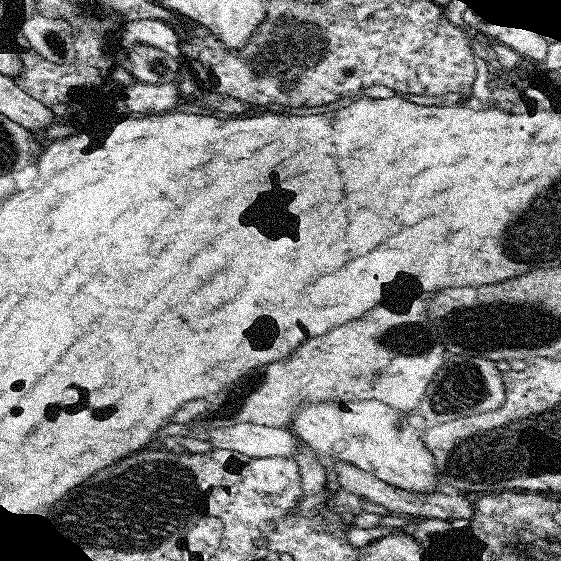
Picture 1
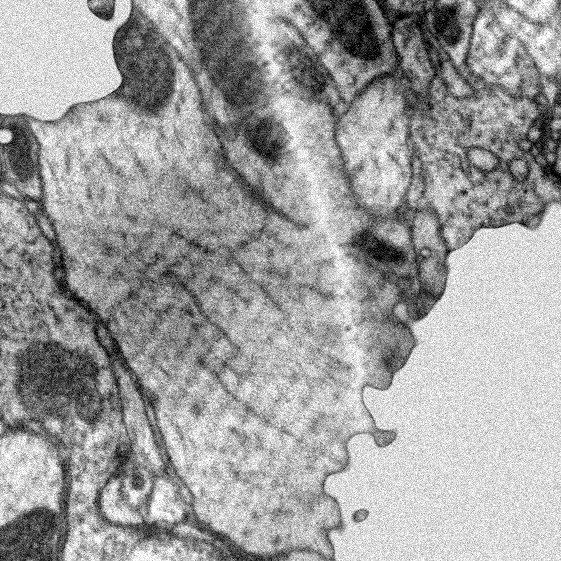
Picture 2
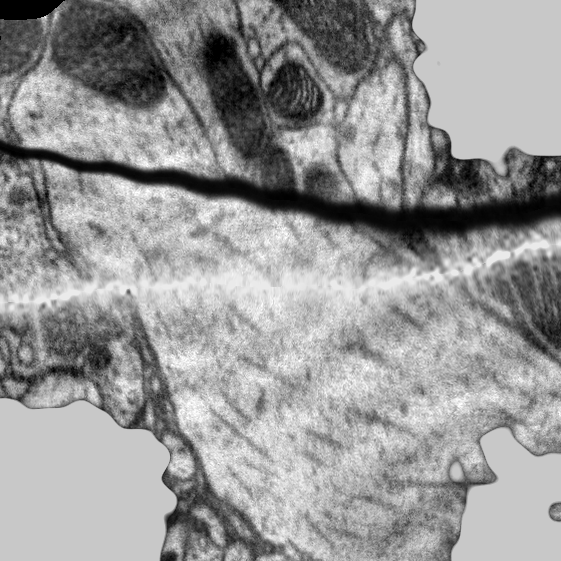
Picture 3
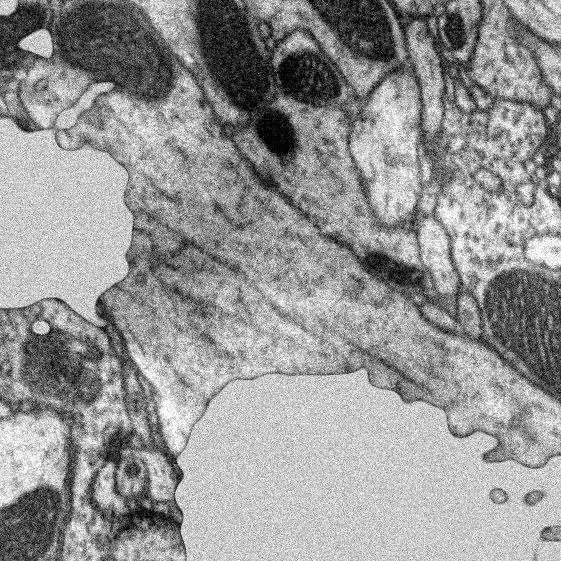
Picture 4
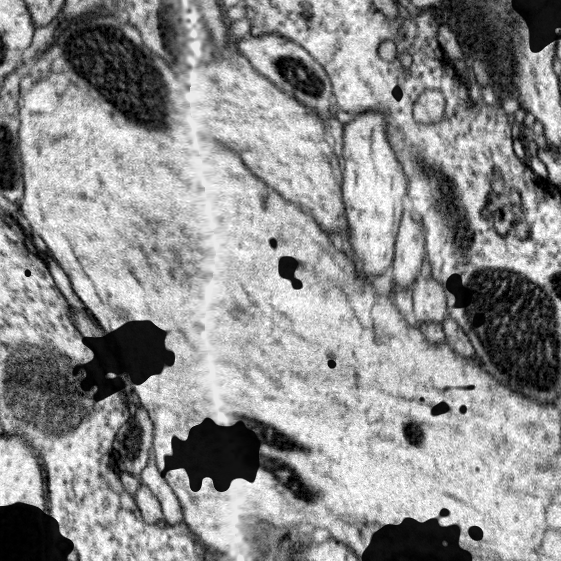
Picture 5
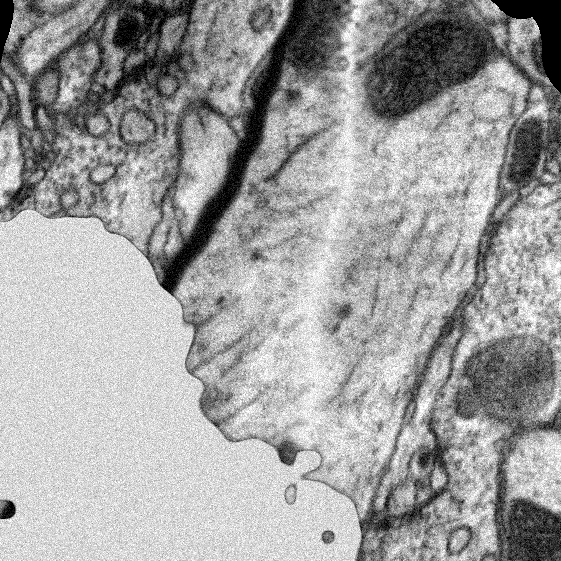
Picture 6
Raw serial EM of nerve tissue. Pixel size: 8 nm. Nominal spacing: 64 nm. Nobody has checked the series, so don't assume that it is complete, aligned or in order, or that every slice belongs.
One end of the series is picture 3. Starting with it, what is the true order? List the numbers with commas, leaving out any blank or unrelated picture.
3, 1, 4, 2, 6, 5

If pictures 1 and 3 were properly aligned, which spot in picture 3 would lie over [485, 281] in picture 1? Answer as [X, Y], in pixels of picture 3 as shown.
[194, 120]

